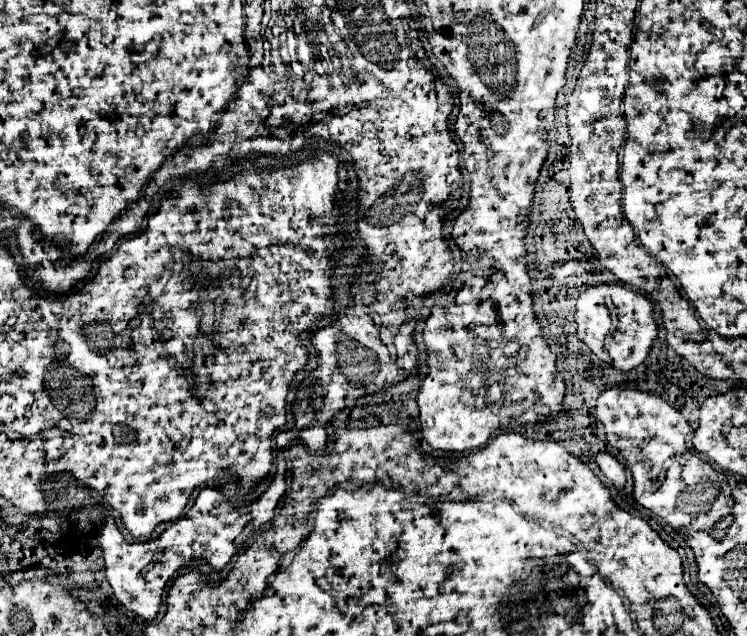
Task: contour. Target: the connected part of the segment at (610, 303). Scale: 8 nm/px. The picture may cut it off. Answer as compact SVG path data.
M621 284L589 286L581 292L575 306L575 320L577 336L589 346L589 350L623 372L637 368L649 356L659 332L657 320L653 318L653 302Z

